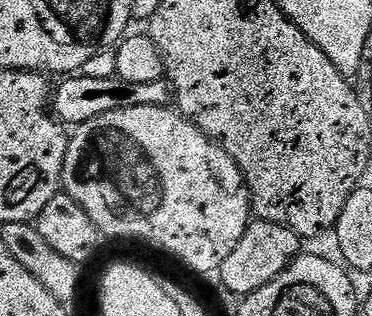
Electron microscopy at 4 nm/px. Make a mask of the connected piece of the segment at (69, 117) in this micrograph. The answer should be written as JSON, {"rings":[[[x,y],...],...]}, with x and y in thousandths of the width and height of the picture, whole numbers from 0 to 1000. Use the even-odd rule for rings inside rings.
{"rings":[[[199,234],[140,291],[140,354],[169,396],[207,399],[269,361],[301,361],[301,348],[333,348],[355,335],[430,335],[454,342],[462,329],[462,282],[454,253],[438,247],[419,259],[333,259],[315,237],[231,241]]]}

